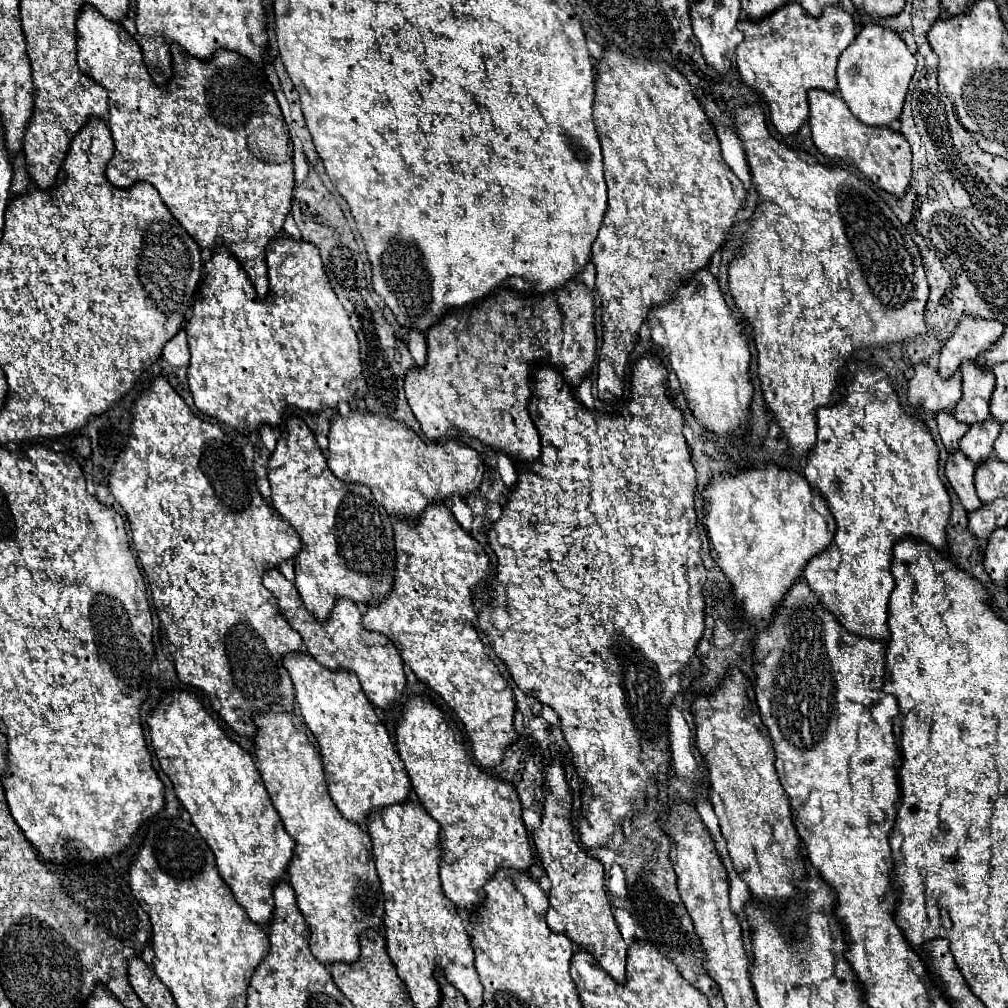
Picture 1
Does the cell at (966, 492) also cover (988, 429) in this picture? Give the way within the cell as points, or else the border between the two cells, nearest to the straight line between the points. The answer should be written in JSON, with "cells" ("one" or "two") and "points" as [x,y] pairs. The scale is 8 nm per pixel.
{"cells":"two","points":[[960,449],[976,465]]}

